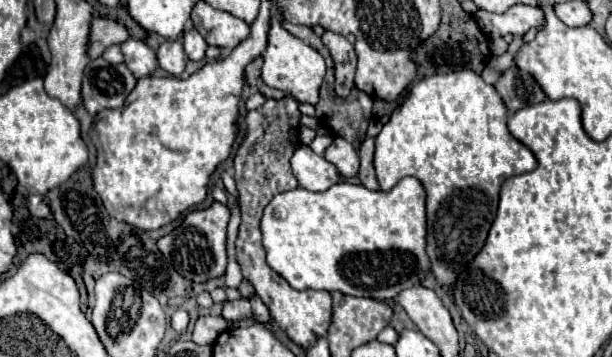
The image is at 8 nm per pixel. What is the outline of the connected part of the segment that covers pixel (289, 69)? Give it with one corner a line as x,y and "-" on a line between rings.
272,17
272,27
268,33
268,47
266,47
262,57
264,57
264,65
260,71
260,79
268,87
286,91
300,103
310,103
310,105
318,103
320,85
324,81
324,75
326,75
326,63
320,57
320,53
316,53
316,49
312,49
310,45
304,45
300,39
292,37
280,25
278,17

